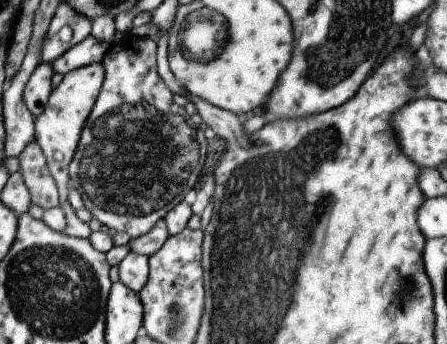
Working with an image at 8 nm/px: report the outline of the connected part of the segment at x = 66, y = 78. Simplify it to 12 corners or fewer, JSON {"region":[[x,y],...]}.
{"region":[[91,63],[69,71],[51,90],[35,118],[56,181],[67,234],[92,231],[68,200],[68,167],[77,151],[105,67]]}

